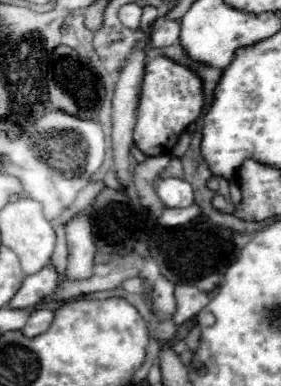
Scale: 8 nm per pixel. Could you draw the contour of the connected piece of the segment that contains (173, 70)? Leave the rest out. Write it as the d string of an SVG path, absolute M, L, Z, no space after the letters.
M165 56L147 62L143 90L139 96L137 124L133 130L133 144L145 156L171 154L173 146L179 140L179 134L199 118L201 108L203 108L203 86L197 74L193 74L189 68L181 64L175 64Z

